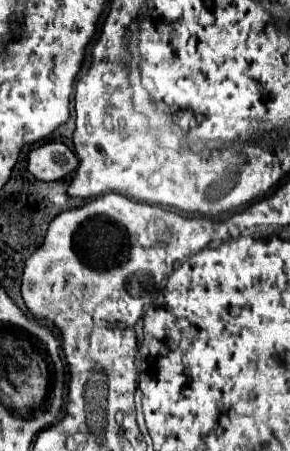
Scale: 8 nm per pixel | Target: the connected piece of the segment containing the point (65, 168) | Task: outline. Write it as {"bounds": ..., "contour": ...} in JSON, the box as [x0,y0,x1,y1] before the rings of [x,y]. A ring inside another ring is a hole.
{"bounds":[27,141,77,181],"contour":[[[57,141],[33,147],[27,157],[27,169],[41,181],[57,181],[77,167],[77,157],[73,151]]]}

